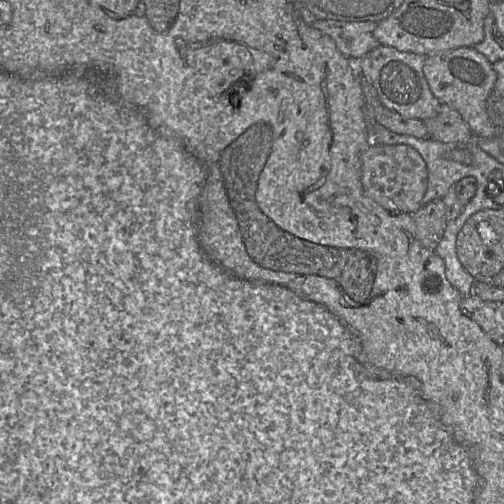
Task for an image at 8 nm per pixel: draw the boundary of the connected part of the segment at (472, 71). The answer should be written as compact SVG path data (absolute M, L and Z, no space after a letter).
M460 47L427 56L423 67L432 94L441 102L456 110L469 126L474 136L493 138L495 127L489 115L489 99L497 76L492 63L473 47Z

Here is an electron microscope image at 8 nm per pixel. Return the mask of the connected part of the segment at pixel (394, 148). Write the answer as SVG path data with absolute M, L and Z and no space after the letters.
M371 145L361 155L361 183L364 193L390 212L414 214L428 185L428 172L420 154L407 145Z

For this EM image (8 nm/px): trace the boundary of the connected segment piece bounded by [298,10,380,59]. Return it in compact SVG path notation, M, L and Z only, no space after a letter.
M299 10L298 12L307 25L331 37L338 50L347 58L362 59L380 45L373 35L378 25L374 21L345 22L326 19L309 23L304 14Z

